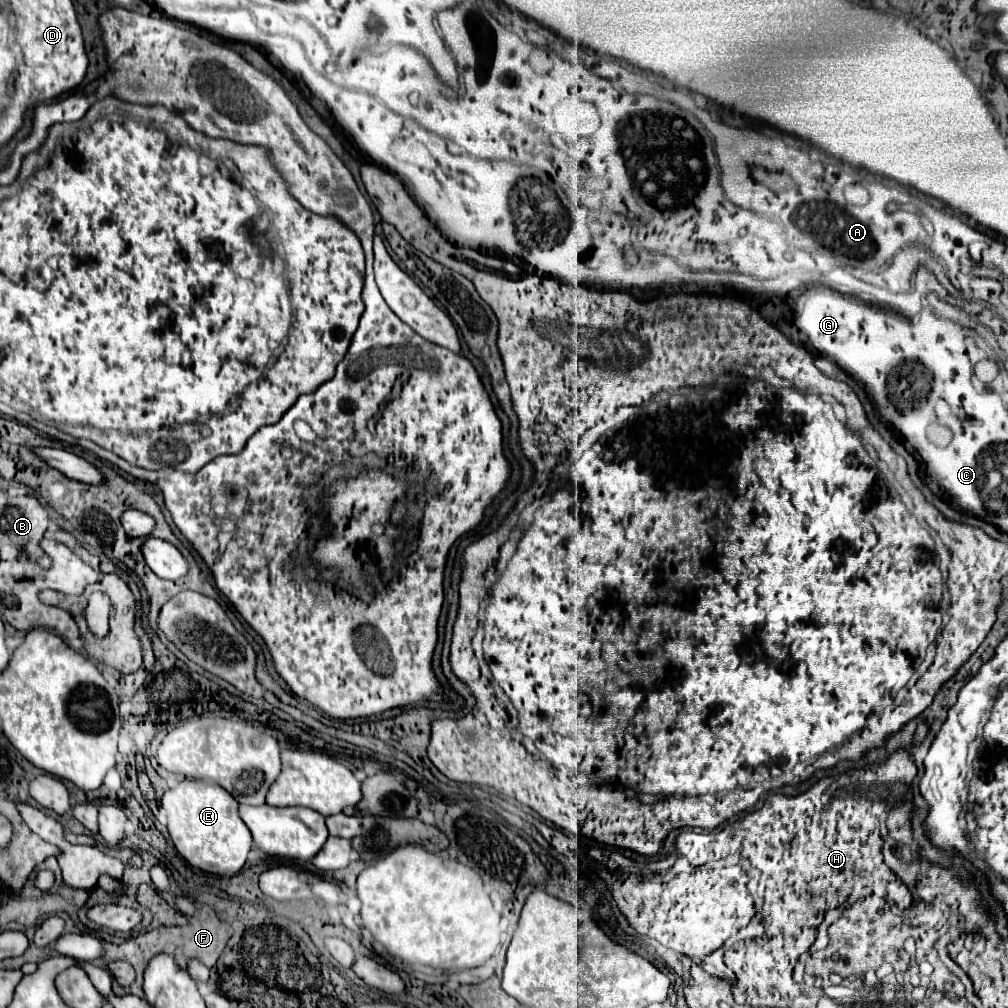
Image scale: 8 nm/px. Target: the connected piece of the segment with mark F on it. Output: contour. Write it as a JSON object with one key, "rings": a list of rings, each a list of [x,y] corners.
{"rings":[[[199,905],[199,913],[197,917],[193,917],[191,921],[187,921],[187,925],[183,927],[161,927],[161,929],[153,929],[153,931],[147,931],[145,935],[137,935],[137,937],[131,937],[127,939],[125,943],[121,945],[115,945],[115,947],[109,947],[109,959],[111,961],[129,961],[137,973],[137,979],[133,981],[133,985],[129,987],[129,993],[137,995],[137,997],[143,997],[143,973],[145,973],[145,967],[147,963],[159,955],[159,953],[169,953],[175,957],[177,965],[181,969],[187,971],[187,963],[189,959],[199,959],[205,967],[213,967],[217,963],[217,959],[221,957],[223,949],[227,947],[227,941],[231,939],[233,935],[233,929],[229,923],[221,921],[217,917],[217,913],[207,907],[207,905]]]}

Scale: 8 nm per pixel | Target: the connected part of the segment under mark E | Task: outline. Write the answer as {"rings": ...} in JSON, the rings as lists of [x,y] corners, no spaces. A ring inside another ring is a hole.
{"rings":[[[185,779],[177,787],[165,791],[161,805],[167,811],[167,829],[173,845],[191,867],[215,875],[235,875],[241,871],[247,861],[247,853],[253,847],[253,837],[239,817],[239,803],[221,785]]]}

